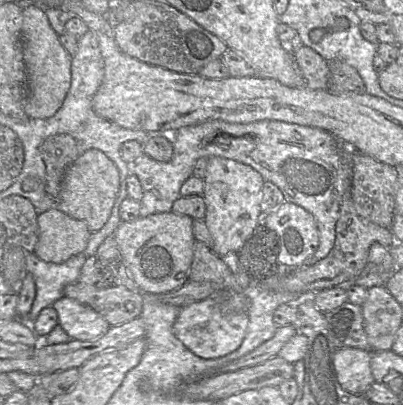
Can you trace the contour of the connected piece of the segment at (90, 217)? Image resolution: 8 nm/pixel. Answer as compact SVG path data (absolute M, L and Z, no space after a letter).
M91 148L67 169L56 208L83 221L91 233L94 233L101 230L109 220L119 189L120 173L115 163L102 151Z

